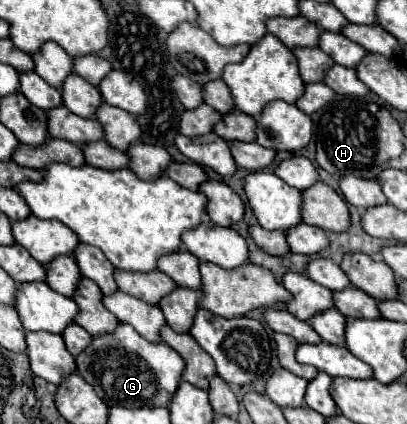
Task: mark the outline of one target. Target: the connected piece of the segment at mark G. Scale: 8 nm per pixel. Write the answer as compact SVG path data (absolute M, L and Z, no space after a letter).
M120 323L112 335L96 337L90 347L76 357L78 375L88 381L108 407L168 407L182 383L184 359L166 343L150 343L130 325Z

